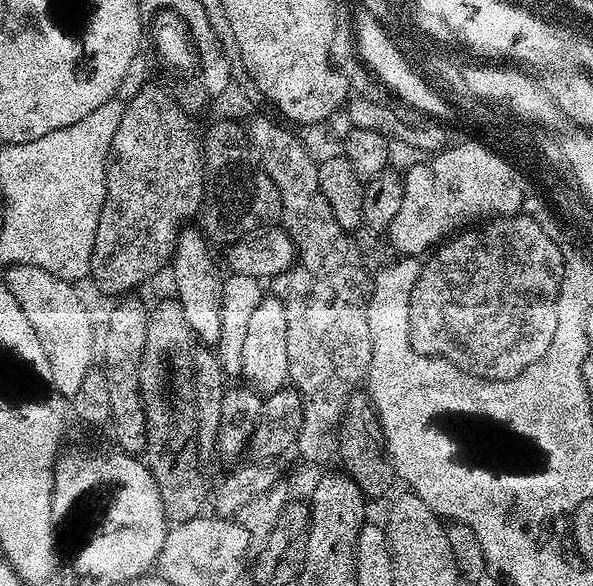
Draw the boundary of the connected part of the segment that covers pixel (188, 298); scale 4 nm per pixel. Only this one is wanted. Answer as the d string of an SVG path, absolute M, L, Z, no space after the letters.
M184 226L175 243L175 254L169 265L175 271L174 295L191 327L191 335L200 345L218 345L221 338L221 302L223 301L224 269L211 257L212 245L203 234L202 227Z

